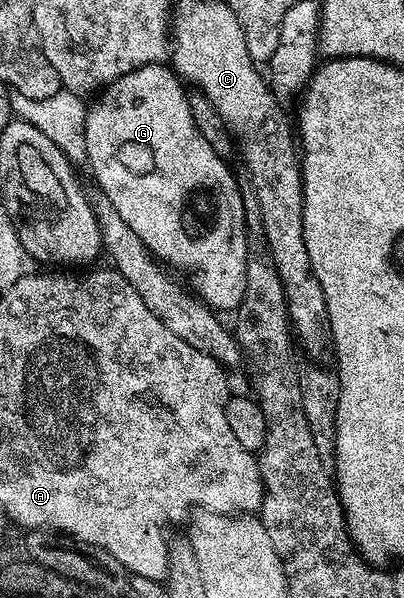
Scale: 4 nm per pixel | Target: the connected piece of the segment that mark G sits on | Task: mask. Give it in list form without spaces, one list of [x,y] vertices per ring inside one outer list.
[[[165,63],[140,66],[136,70],[124,74],[120,79],[113,80],[106,88],[97,93],[95,100],[98,101],[95,104],[91,103],[86,109],[86,141],[88,142],[86,159],[88,168],[94,171],[93,183],[101,188],[102,193],[108,198],[108,202],[112,202],[112,206],[116,206],[120,218],[124,218],[124,222],[128,222],[128,226],[132,226],[132,230],[136,230],[136,238],[140,238],[144,242],[150,255],[161,261],[163,265],[171,264],[176,271],[183,272],[187,282],[194,287],[193,295],[202,303],[207,304],[209,308],[215,309],[219,313],[233,313],[244,298],[244,286],[246,285],[246,226],[242,188],[240,183],[238,184],[237,178],[234,177],[233,170],[229,168],[231,165],[217,156],[196,128],[192,112],[189,109],[187,93],[178,73]]]

